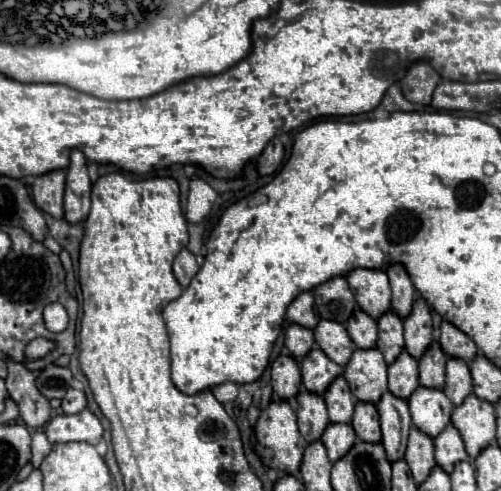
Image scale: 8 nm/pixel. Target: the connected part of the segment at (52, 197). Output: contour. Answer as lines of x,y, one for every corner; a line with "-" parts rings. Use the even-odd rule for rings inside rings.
54,170
48,174
36,176
32,184
32,198
36,206
54,218
62,218
64,216
64,208
62,208
64,184
66,184
64,170

